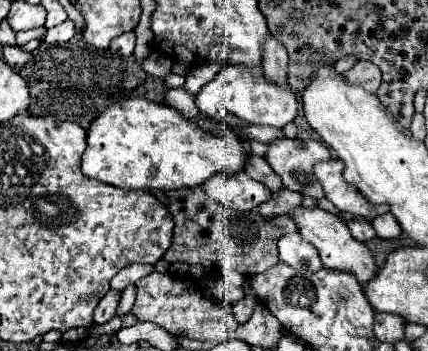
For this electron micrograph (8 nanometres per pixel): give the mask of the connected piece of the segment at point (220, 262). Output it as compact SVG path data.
M201 187L175 191L175 195L167 195L167 197L171 201L169 211L175 221L173 245L163 255L163 259L169 263L185 261L215 271L235 269L241 275L257 275L277 265L279 261L277 241L283 235L297 231L295 221L287 215L273 221L265 221L257 211L249 211L249 213L231 211L215 203L213 199L209 199Z

